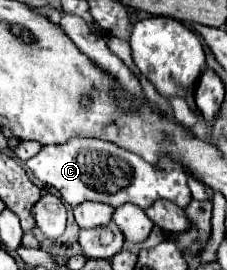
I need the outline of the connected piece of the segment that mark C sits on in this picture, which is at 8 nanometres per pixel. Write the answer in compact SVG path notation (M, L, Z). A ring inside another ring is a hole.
M71 137L63 145L45 145L35 157L25 163L25 167L37 181L55 187L61 199L69 205L79 205L83 201L101 201L111 207L133 203L141 209L147 209L157 199L167 199L185 209L185 205L189 205L191 201L187 175L181 169L179 161L173 161L173 157L169 155L161 155L157 163L145 163L143 157L97 137Z

